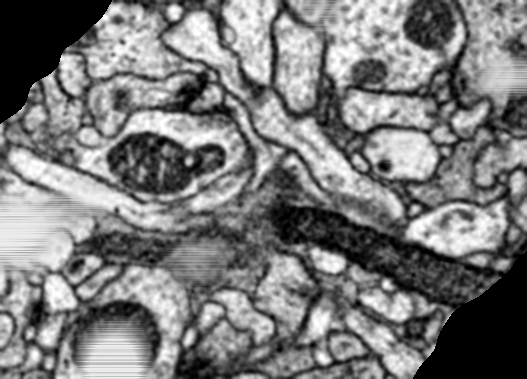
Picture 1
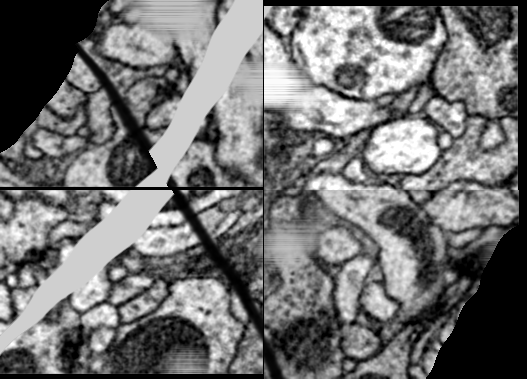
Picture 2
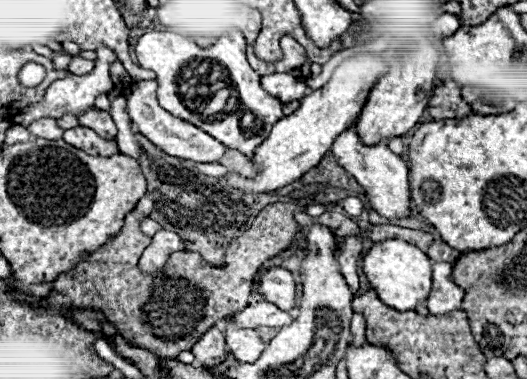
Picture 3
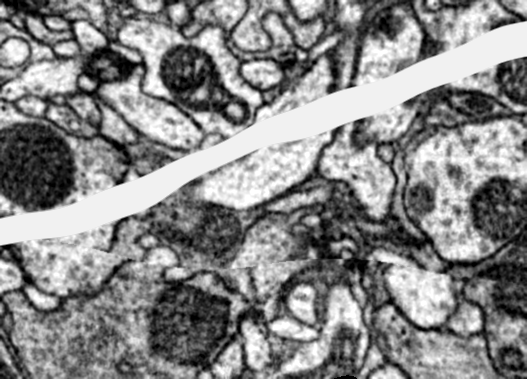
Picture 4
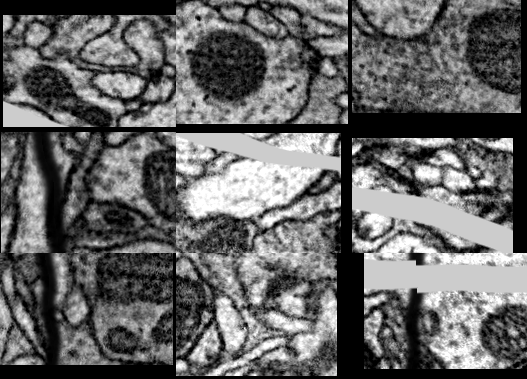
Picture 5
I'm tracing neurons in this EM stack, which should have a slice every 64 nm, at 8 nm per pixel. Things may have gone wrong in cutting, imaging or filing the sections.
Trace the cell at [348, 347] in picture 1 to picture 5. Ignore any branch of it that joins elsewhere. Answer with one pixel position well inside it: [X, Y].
[208, 348]

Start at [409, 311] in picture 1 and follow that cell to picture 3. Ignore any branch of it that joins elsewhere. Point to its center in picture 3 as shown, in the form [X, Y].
[245, 344]

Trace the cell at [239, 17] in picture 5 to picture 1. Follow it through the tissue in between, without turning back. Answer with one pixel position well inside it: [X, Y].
[50, 333]

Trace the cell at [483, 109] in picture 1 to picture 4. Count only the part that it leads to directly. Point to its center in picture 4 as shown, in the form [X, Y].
[469, 322]

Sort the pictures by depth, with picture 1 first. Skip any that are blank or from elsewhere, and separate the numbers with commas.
1, 2, 3, 4, 5

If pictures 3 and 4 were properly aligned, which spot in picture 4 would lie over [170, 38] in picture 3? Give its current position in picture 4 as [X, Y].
[153, 23]

